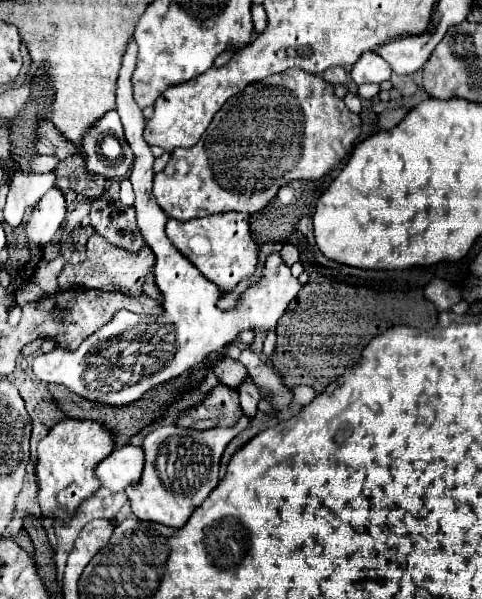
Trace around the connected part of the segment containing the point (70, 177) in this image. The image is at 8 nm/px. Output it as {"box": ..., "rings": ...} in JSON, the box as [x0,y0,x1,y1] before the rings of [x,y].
{"box":[55,155,105,197],"rings":[[[69,155],[55,169],[55,187],[61,193],[77,193],[87,197],[97,197],[105,191],[105,177],[93,175],[85,169],[83,159],[79,155]]]}

